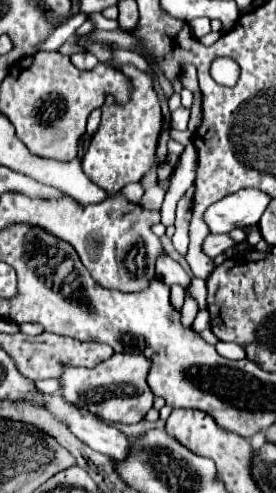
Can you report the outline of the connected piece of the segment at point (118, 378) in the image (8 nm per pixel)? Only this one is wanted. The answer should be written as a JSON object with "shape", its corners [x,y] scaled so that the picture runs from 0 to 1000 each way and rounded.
{"shape":[[[417,716],[402,728],[359,736],[337,748],[301,744],[236,744],[221,777],[228,777],[228,809],[264,817],[272,826],[301,826],[301,834],[330,834],[359,842],[373,854],[402,858],[504,858],[533,834],[554,826],[562,801],[533,781],[540,728],[496,716]]]}

